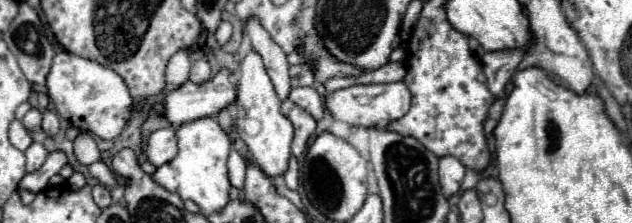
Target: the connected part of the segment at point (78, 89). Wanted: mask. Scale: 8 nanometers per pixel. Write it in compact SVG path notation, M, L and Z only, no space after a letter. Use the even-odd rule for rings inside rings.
M68 51L56 53L46 77L46 87L58 115L80 131L88 131L100 139L114 139L130 121L132 97L124 79L120 79L120 75L108 67L100 67L96 61L72 55Z

